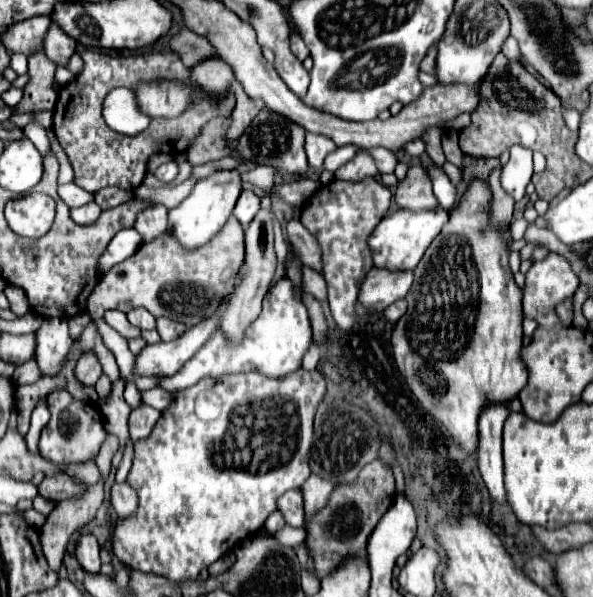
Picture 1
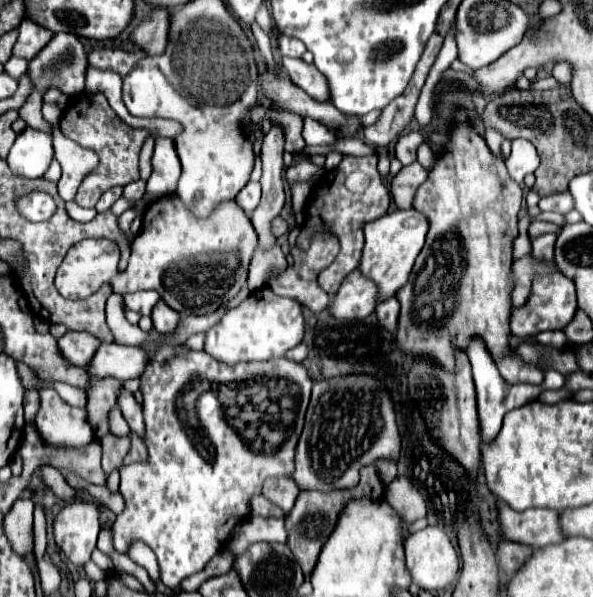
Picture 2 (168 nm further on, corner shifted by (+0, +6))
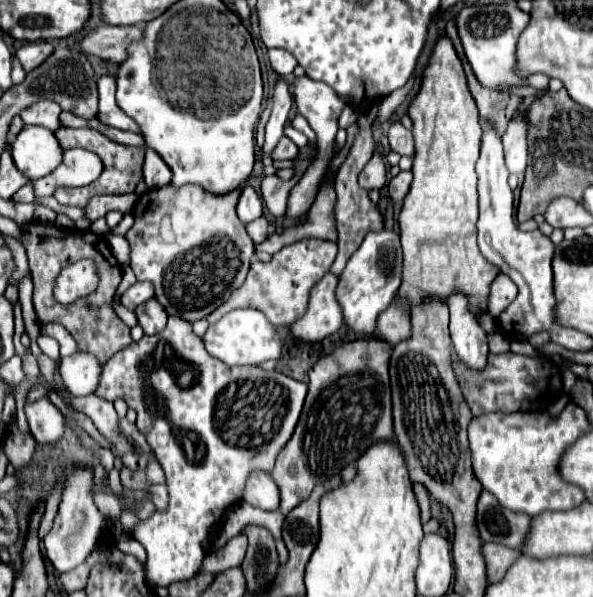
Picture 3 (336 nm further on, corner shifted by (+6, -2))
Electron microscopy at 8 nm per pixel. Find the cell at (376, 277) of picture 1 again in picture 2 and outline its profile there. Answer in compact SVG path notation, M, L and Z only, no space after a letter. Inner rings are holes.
M354 270L346 276L346 280L342 280L328 310L336 320L366 318L376 308L378 302L376 290L378 288L370 280L366 280L358 270Z

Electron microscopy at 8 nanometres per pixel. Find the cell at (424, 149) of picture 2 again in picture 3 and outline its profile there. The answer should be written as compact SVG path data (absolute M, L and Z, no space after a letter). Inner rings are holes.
M392 122L390 132L388 132L388 140L390 140L390 148L394 152L398 152L400 156L414 158L414 138L412 138L412 132L406 130L400 122Z

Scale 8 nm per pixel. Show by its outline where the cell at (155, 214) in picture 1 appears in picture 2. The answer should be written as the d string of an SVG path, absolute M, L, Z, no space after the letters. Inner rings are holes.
M130 208L130 210L126 210L126 212L124 212L124 214L118 218L118 226L127 237L130 246L135 238L130 230L130 225L136 216L138 216L138 214L136 214L136 210L134 210L134 208Z

